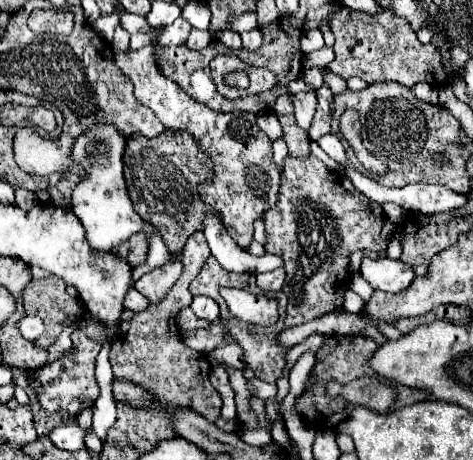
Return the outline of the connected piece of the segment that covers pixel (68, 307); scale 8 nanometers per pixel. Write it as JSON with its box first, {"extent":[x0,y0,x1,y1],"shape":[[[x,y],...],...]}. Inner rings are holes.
{"extent":[22,276,87,348],"shape":[[[56,276],[32,280],[22,294],[26,314],[34,314],[44,320],[46,330],[36,342],[42,348],[52,346],[58,340],[62,330],[60,324],[68,314],[75,314],[74,322],[79,322],[87,311],[78,298],[66,294],[66,284]]]}

